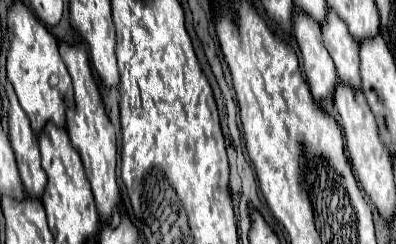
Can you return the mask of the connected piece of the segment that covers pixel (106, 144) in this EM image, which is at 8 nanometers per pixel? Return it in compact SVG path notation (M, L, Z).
M66 43L60 45L60 55L68 67L68 73L72 77L74 83L74 109L68 111L66 115L66 131L70 135L70 141L74 145L74 149L80 153L82 163L84 163L84 171L86 177L92 185L92 193L96 199L96 209L98 215L102 219L102 223L108 225L118 225L120 217L118 217L118 199L120 199L120 189L116 183L116 131L104 111L100 93L98 93L98 85L92 77L92 69L88 63L88 53L84 47L76 49L70 47Z

